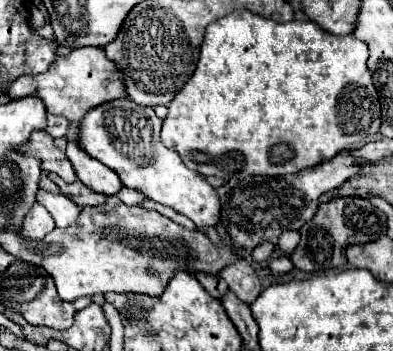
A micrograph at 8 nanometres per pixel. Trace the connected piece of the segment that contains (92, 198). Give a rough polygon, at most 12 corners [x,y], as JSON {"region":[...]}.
{"region":[[59,175],[47,177],[79,207],[101,205],[105,195],[89,191],[81,181],[65,183]]}

